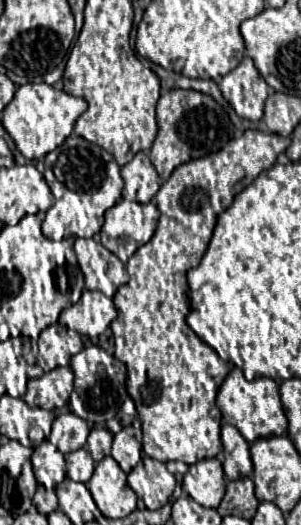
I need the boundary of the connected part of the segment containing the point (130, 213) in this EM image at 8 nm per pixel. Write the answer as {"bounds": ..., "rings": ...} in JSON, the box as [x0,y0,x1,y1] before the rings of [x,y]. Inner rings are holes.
{"bounds":[99,198,159,263],"rings":[[[123,198],[119,204],[105,212],[104,223],[99,233],[100,242],[126,263],[127,256],[133,248],[149,242],[149,238],[155,234],[157,222],[159,210],[155,204],[139,204]],[[129,238],[133,238],[139,244],[131,242]]]}

